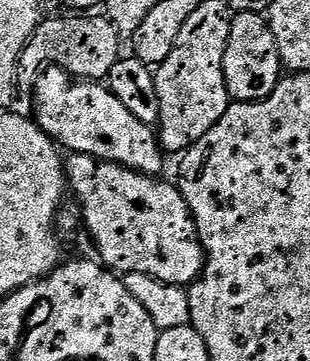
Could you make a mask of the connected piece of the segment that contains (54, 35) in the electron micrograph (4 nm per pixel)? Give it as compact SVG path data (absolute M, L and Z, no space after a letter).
M67 16L71 18L47 18L40 21L39 27L27 41L23 54L19 57L19 70L35 76L48 66L60 66L75 80L98 82L106 79L107 73L121 57L118 29L106 16Z

